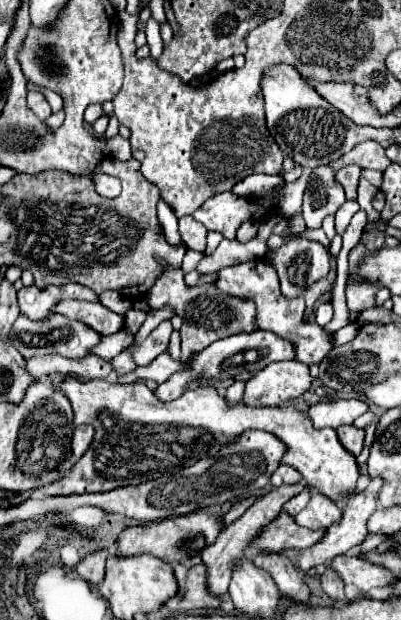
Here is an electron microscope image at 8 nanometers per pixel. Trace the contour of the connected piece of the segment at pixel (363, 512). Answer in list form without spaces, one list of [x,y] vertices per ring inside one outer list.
[[[371,478],[371,482],[369,482],[367,488],[355,492],[351,496],[351,502],[347,502],[347,506],[343,508],[341,520],[335,522],[331,528],[327,528],[325,538],[319,544],[315,544],[313,548],[307,548],[307,550],[301,552],[301,556],[299,556],[299,568],[301,570],[309,570],[313,566],[323,566],[331,558],[335,558],[339,554],[345,554],[349,548],[361,544],[367,538],[367,518],[377,510],[377,498],[379,498],[379,490],[381,488],[383,488],[383,478]]]

